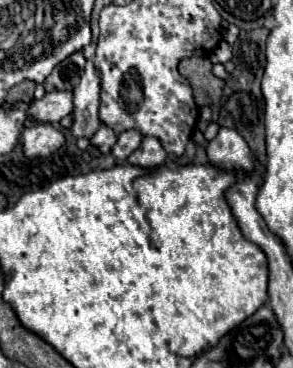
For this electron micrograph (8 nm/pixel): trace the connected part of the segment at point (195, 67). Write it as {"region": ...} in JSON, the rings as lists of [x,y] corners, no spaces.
{"region":[[[189,57],[179,61],[179,73],[191,83],[195,103],[199,107],[211,105],[217,109],[223,91],[223,81],[211,73],[211,67],[211,61],[205,57]]]}

